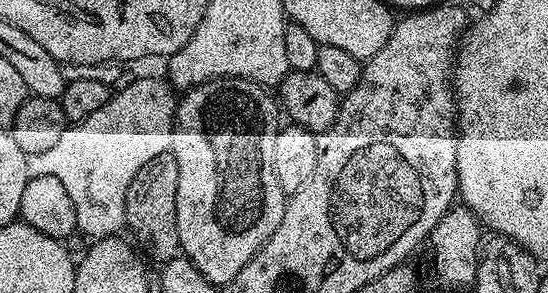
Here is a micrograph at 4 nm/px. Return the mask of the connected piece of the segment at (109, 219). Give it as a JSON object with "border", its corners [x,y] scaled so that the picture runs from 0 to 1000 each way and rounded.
{"border":[[[299,263],[250,266],[215,321],[212,311],[181,382],[166,382],[159,410],[122,427],[102,495],[86,519],[53,532],[55,597],[100,601],[100,614],[115,625],[115,645],[130,669],[130,696],[137,696],[141,785],[155,795],[162,819],[219,802],[230,782],[228,713],[239,621],[265,560],[312,512],[323,355],[319,311]]]}

